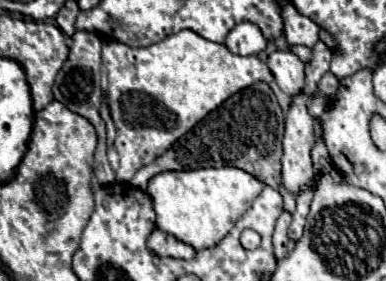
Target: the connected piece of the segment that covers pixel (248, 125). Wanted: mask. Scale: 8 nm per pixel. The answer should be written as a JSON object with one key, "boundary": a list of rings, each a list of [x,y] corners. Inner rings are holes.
{"boundary":[[[257,82],[245,92],[227,98],[217,110],[205,116],[193,130],[189,130],[181,144],[193,154],[201,168],[235,166],[241,168],[267,186],[279,190],[285,198],[291,196],[281,186],[281,140],[283,140],[283,112],[269,84]]]}

